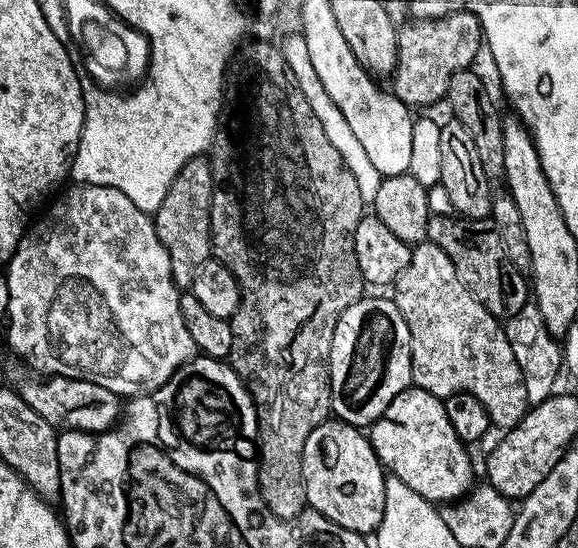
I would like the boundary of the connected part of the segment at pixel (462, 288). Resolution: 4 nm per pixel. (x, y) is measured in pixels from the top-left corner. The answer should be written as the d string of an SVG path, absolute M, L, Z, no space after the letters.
M426 240L416 243L412 251L407 268L399 272L397 281L391 287L391 297L403 320L407 320L407 328L411 332L413 385L442 400L450 398L452 394L470 394L483 404L494 427L517 426L529 411L530 403L523 372L508 343L504 325L494 314L487 312L487 308L483 308L480 300L467 289L459 272L455 272L455 264L451 264L451 256L447 256L439 244Z

